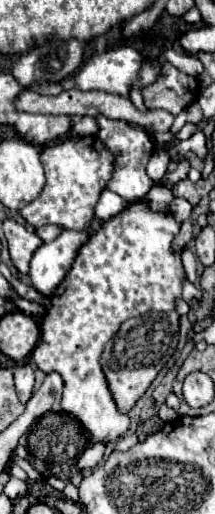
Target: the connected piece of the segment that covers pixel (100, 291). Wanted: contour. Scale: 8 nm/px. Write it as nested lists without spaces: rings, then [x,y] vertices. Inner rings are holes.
[[[142,201],[132,203],[126,211],[106,221],[100,227],[100,231],[88,237],[88,241],[78,251],[72,269],[50,297],[52,305],[48,307],[42,319],[42,337],[32,353],[32,359],[44,373],[50,373],[50,369],[54,369],[62,375],[64,379],[62,411],[74,415],[82,423],[86,437],[92,445],[116,441],[128,431],[130,417],[116,409],[106,379],[102,377],[98,357],[104,349],[104,343],[110,341],[110,337],[114,337],[114,333],[126,319],[140,317],[146,311],[174,309],[174,299],[182,295],[182,279],[184,279],[180,253],[172,253],[172,239],[178,235],[178,231],[180,225],[174,221],[170,213],[152,213]]]

